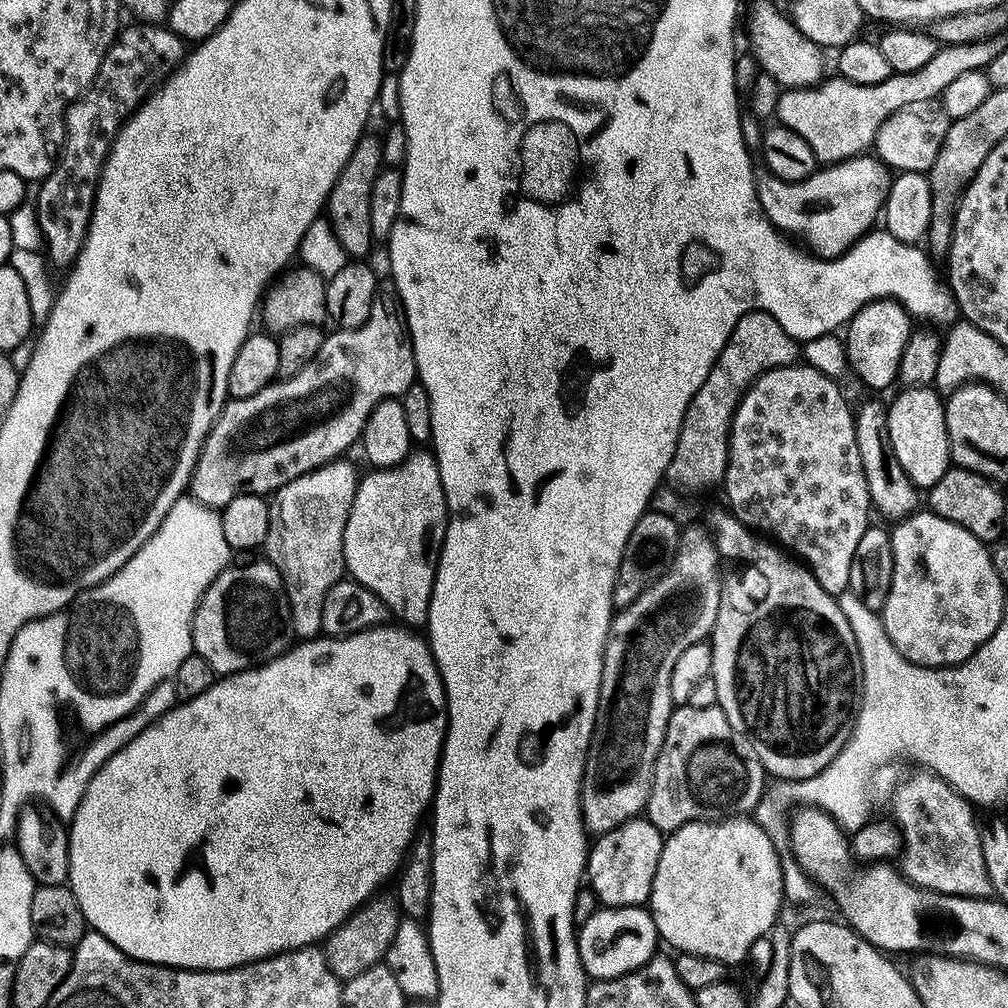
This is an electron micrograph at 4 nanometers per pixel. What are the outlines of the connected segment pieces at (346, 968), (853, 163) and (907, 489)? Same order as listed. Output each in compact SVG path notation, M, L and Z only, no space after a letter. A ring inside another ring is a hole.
M388 894L378 896L363 906L352 918L348 918L324 941L322 951L337 980L343 982L354 978L355 975L362 974L370 966L381 963L387 957L389 941L395 931L395 925L401 919L397 901L391 898L392 896Z
M856 154L822 166L794 181L776 178L766 169L757 167L758 198L766 215L792 235L802 236L807 247L819 258L843 257L875 218L877 221L892 185L893 175L886 168L887 163L879 157L864 155Z
M883 415L868 416L861 424L859 421L858 435L871 515L879 527L889 530L899 529L905 521L910 522L917 517L917 514L925 511L924 488L906 470L906 466L898 462L898 454L894 454L888 447L888 435L884 429Z

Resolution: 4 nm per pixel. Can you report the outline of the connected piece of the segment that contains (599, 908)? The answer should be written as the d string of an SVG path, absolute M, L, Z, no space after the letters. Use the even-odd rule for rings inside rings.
M600 902L587 915L586 921L578 925L578 954L585 973L593 981L618 978L622 974L641 968L646 961L657 955L657 941L654 939L651 923L647 915L638 909L636 904Z

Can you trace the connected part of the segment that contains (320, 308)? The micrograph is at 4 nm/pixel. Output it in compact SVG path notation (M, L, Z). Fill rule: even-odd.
M297 259L289 263L267 285L260 301L260 313L256 315L257 329L281 342L289 340L294 333L331 329L334 324L330 310L331 281L331 275L314 262Z

